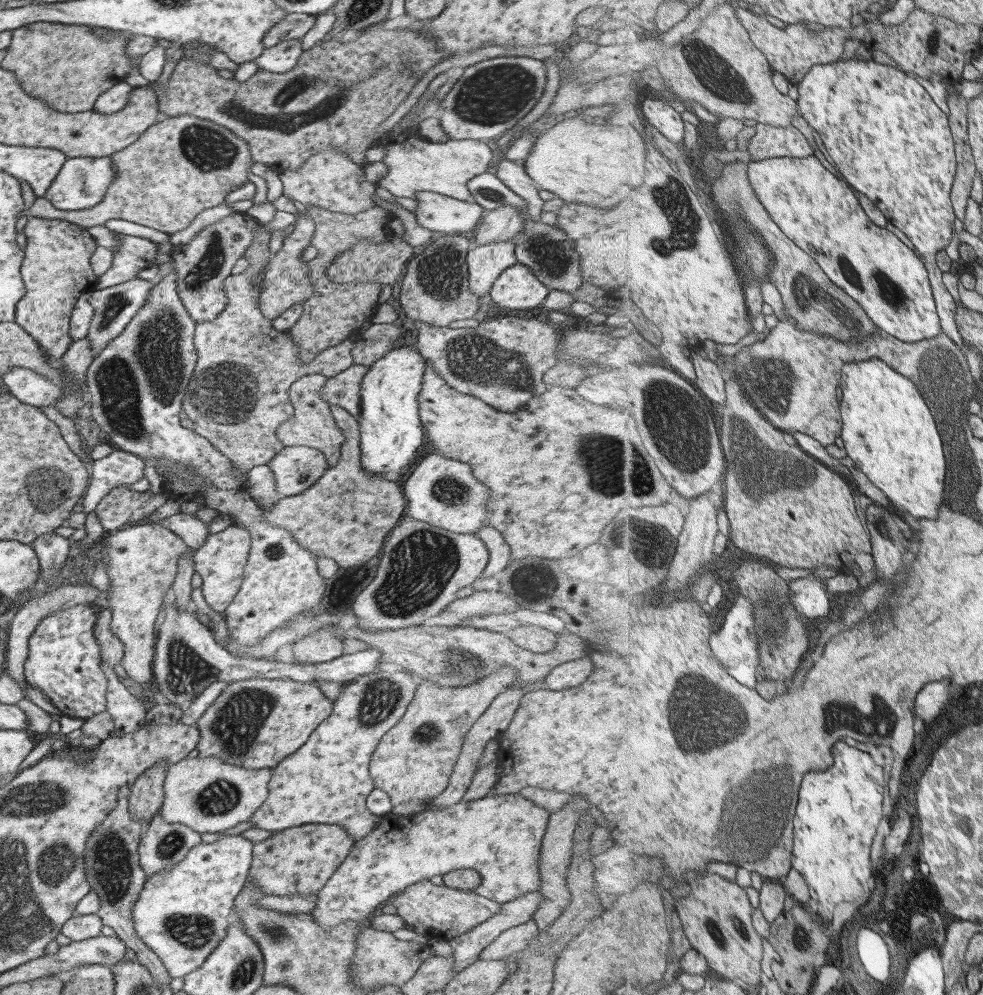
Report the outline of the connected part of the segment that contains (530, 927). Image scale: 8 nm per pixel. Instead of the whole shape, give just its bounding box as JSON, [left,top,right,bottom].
[477,920,538,960]

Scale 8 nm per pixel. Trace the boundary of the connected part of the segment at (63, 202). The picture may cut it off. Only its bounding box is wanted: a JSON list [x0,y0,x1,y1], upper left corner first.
[44,156,114,211]

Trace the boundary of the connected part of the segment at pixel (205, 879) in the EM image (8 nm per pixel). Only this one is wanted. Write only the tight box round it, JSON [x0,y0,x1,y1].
[131,835,252,979]

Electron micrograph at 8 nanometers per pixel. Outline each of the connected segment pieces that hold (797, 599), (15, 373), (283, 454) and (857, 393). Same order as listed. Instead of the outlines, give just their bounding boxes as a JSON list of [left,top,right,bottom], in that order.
[[791,574,831,620],[2,368,62,407],[266,447,329,497],[839,359,947,519]]

